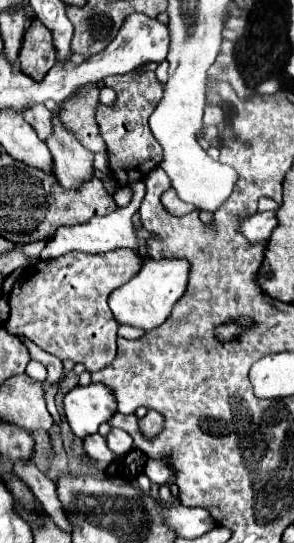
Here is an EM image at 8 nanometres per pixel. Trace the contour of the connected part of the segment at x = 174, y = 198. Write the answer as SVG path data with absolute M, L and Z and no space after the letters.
M171 188L171 190L165 192L165 210L167 210L169 214L173 214L173 216L185 216L185 214L193 212L195 206L193 206L193 204L187 204L187 202L183 202L183 200L179 200L177 192Z

